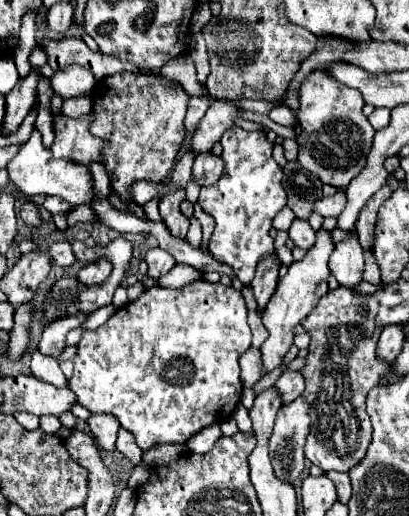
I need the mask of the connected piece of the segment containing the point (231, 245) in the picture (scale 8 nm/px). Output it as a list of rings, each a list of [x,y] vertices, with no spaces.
[[[233,126],[221,136],[221,146],[225,170],[213,186],[201,188],[199,204],[215,218],[209,252],[219,262],[229,264],[243,284],[249,284],[259,258],[275,252],[269,230],[273,216],[287,204],[287,194],[281,184],[283,168],[273,160],[273,144],[267,140],[265,132],[247,132]]]

